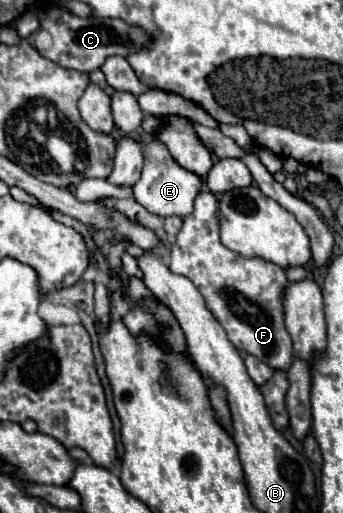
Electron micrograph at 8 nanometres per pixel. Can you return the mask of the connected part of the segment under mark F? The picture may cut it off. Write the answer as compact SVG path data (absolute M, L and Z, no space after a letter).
M200 192L194 200L194 212L184 216L184 224L170 250L170 270L182 274L194 282L206 300L206 306L214 318L224 326L230 342L244 354L252 354L266 362L274 370L288 370L292 364L292 340L284 326L282 316L282 288L288 284L284 270L264 258L244 258L238 252L222 246L218 236L218 200L212 192Z

